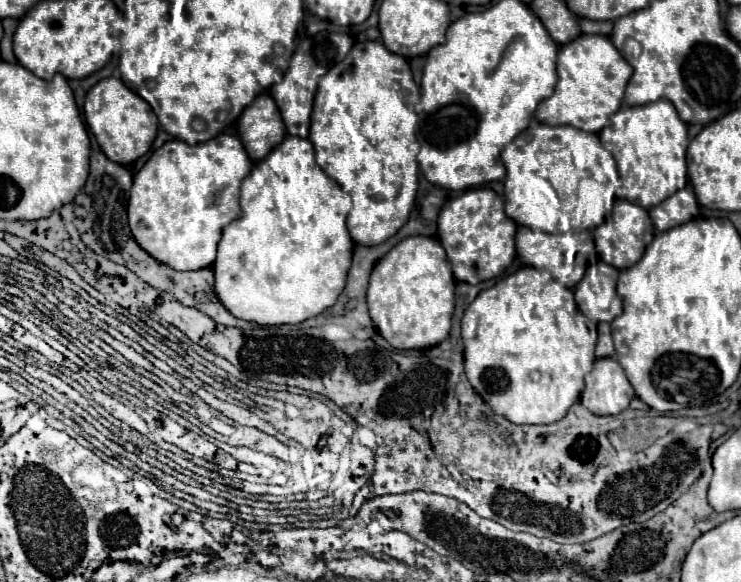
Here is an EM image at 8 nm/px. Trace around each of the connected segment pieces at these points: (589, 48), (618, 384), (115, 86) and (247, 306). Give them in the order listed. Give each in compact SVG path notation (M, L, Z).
M579 35L559 47L557 85L555 93L537 105L535 117L547 125L573 125L591 133L599 133L609 117L621 107L625 85L633 67L617 53L611 39L605 35Z
M597 359L593 371L585 377L585 391L581 393L581 405L595 415L617 415L629 407L635 391L617 363L617 359Z
M115 77L101 79L97 85L89 89L83 111L85 111L85 121L91 133L95 135L101 151L111 161L121 165L129 165L139 157L143 157L151 149L151 143L159 129L157 115L153 113L149 103L143 97L137 97L137 93L127 89L125 83Z
M287 135L269 157L257 161L241 185L241 217L223 229L213 263L215 293L225 309L237 319L257 325L297 325L333 307L345 289L353 257L353 239L345 227L351 197L341 191L315 163L309 139Z

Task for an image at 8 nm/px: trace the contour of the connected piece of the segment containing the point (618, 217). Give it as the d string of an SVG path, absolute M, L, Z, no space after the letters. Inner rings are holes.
M619 199L619 201L615 201L613 211L605 219L605 223L593 231L593 237L595 237L595 247L597 247L599 257L607 265L625 269L625 267L635 265L641 259L645 247L653 241L653 223L649 219L649 213L643 207Z

